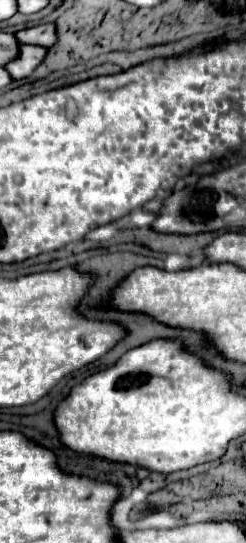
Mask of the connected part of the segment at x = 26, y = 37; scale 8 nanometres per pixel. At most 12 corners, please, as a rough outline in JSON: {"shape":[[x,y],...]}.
{"shape":[[54,24],[16,32],[20,44],[52,48],[58,42]]}

